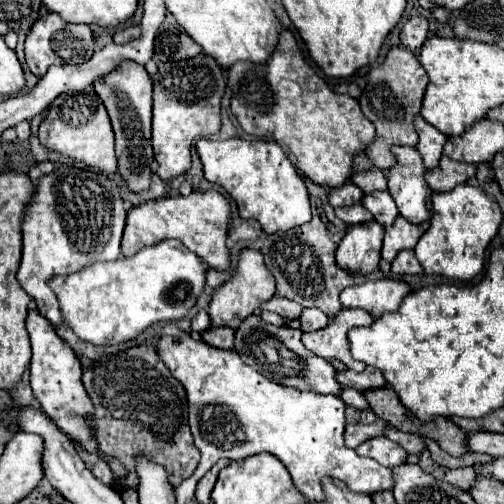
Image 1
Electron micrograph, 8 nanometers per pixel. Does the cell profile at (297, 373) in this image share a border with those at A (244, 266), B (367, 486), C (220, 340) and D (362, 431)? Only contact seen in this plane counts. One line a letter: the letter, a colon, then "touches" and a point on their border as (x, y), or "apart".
A: touches (243, 320)
B: touches (276, 381)
C: touches (233, 338)
D: apart

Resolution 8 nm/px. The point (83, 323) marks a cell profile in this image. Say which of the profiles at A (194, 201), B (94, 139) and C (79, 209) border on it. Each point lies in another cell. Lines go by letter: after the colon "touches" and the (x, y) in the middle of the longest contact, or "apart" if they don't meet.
A: touches (166, 239)
B: apart
C: touches (72, 273)

